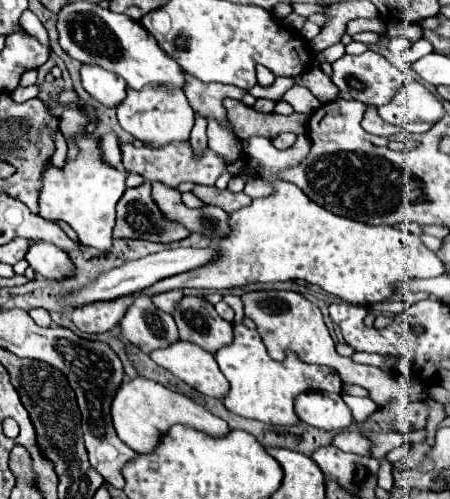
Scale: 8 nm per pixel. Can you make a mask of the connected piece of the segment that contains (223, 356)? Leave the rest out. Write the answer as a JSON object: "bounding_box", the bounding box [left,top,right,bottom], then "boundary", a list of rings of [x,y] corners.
{"bounding_box":[215,324,343,424],"boundary":[[[235,324],[235,340],[233,344],[221,348],[215,354],[215,360],[223,372],[223,376],[229,380],[231,390],[223,398],[223,404],[227,410],[231,410],[237,416],[259,420],[265,424],[297,424],[299,418],[295,416],[295,396],[303,392],[335,392],[343,390],[343,382],[333,372],[333,368],[307,364],[297,360],[295,356],[289,356],[283,362],[273,360],[267,354],[267,348],[259,336],[257,330],[249,330],[243,324]]]}

